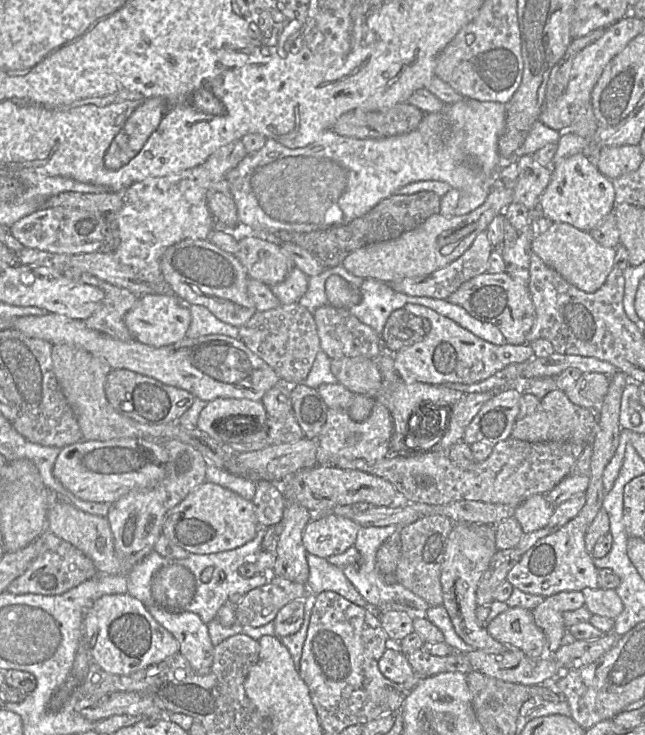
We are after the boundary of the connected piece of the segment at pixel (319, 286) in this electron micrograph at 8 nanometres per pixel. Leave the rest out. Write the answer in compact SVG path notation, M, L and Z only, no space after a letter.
M342 265L327 268L320 274L309 277L307 290L298 303L313 314L318 308L329 304L325 285L332 275L338 275L356 287L360 287L364 280L362 277L352 275Z

